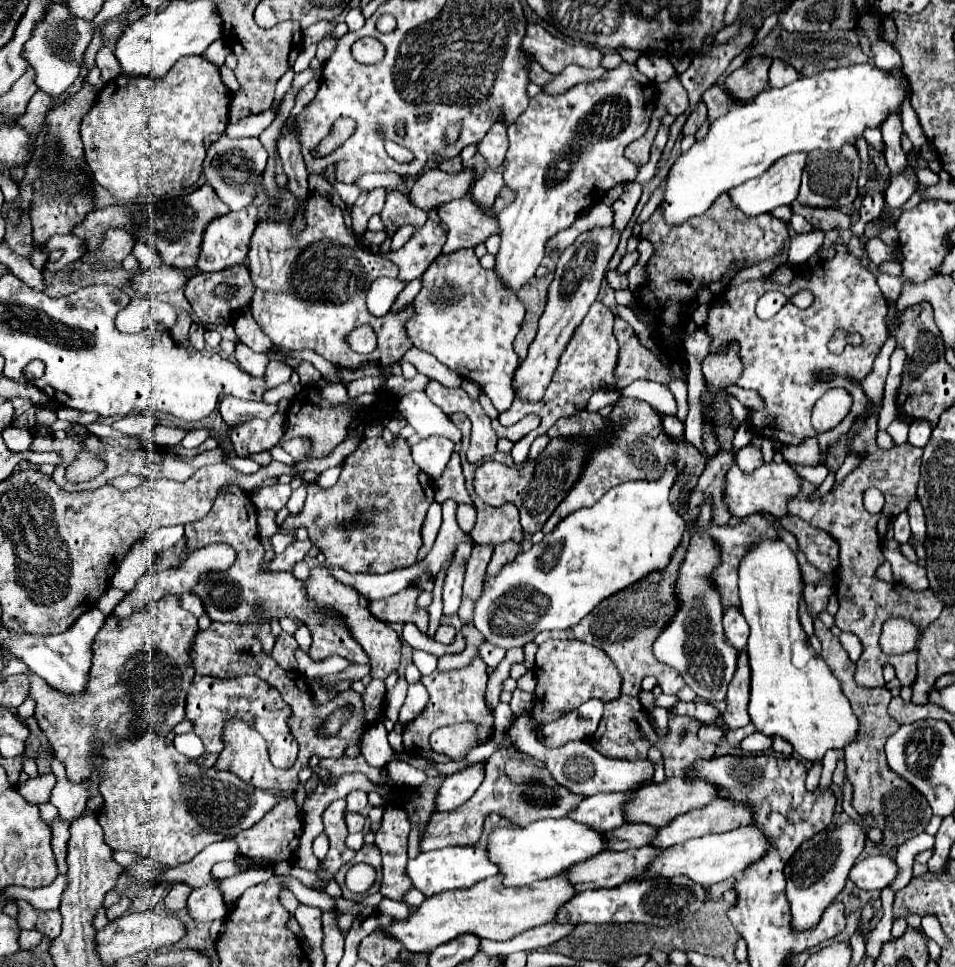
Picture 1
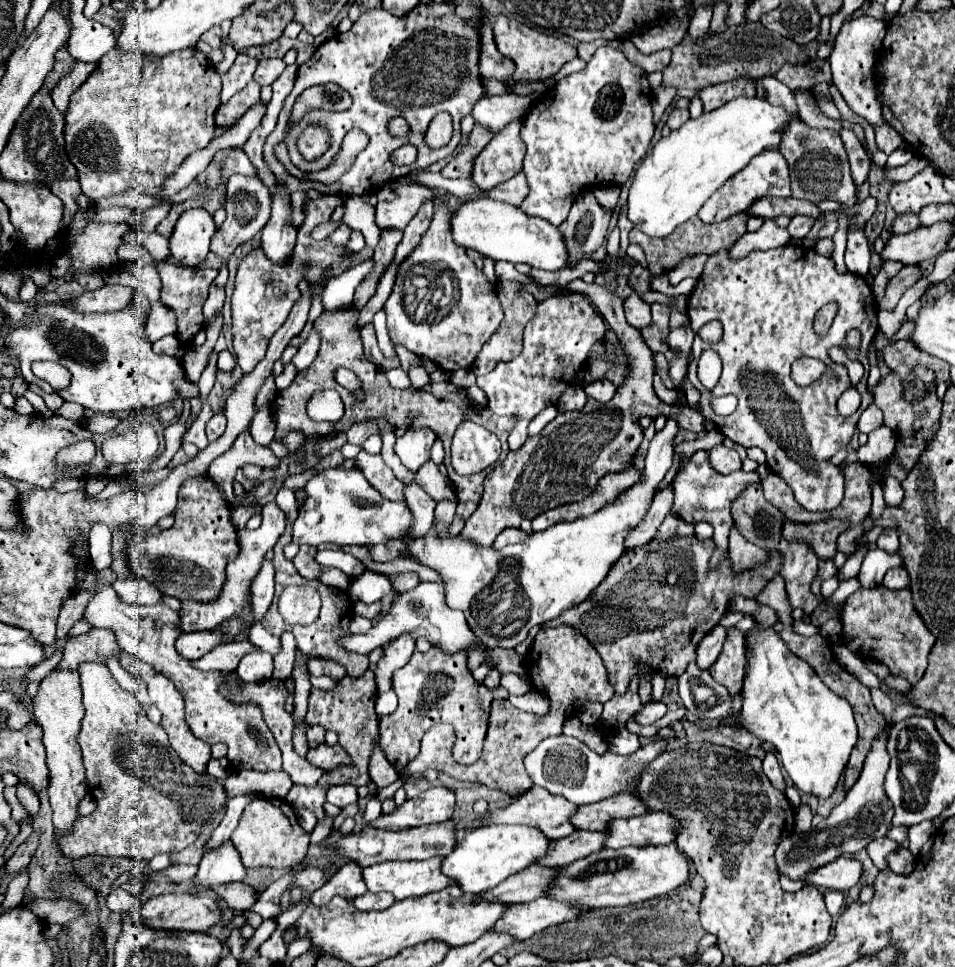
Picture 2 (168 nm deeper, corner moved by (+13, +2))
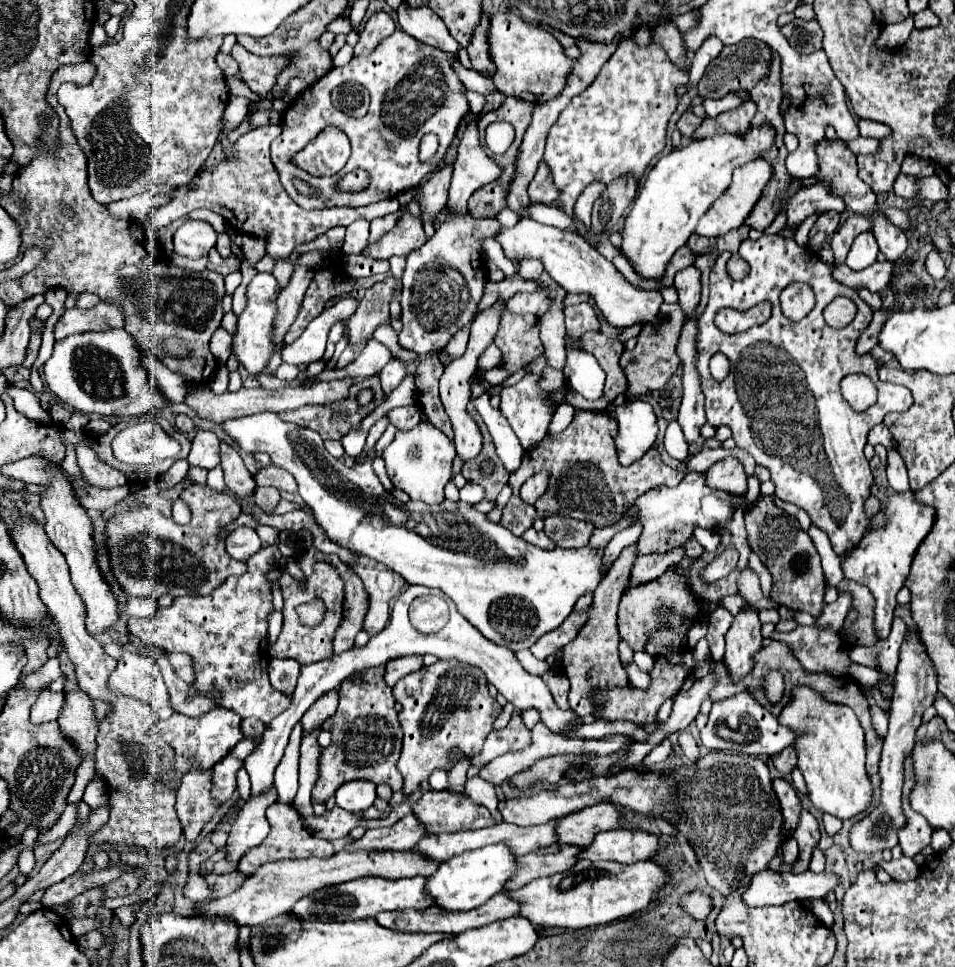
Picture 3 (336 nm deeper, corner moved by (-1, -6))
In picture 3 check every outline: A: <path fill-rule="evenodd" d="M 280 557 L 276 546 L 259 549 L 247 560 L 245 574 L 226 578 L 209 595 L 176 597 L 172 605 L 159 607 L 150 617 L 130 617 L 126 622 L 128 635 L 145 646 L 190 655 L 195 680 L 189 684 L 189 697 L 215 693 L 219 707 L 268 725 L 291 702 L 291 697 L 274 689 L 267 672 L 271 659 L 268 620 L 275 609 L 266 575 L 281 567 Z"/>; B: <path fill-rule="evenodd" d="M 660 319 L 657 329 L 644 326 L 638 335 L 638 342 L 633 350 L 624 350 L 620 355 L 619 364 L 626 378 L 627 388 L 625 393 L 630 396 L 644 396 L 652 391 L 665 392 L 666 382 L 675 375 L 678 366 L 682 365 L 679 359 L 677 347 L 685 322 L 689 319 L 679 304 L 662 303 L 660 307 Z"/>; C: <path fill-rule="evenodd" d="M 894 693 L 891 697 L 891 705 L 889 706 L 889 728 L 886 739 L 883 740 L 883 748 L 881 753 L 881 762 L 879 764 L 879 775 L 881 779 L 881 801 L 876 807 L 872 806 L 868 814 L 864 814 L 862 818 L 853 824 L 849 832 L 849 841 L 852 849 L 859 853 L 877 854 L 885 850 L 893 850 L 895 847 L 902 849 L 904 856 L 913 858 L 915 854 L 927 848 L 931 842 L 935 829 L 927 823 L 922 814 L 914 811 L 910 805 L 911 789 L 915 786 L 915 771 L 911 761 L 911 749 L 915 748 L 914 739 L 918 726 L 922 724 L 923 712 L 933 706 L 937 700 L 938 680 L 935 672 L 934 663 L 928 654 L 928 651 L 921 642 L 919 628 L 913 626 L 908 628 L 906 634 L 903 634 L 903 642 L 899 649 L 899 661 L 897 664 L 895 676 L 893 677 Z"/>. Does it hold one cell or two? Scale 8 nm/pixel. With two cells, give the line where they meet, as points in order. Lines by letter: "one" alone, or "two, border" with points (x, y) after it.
A: one
B: one
C: two, border (909, 754), (902, 763), (903, 777), (900, 807), (904, 822), (896, 833), (897, 846)

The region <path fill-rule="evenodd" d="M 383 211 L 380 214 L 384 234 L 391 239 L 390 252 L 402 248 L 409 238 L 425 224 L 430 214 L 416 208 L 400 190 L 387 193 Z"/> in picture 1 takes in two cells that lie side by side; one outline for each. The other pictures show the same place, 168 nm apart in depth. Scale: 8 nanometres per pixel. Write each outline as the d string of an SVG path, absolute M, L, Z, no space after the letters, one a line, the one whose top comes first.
M392 190L386 195L387 199L380 217L384 234L389 238L393 238L399 228L409 224L420 229L430 217L430 214L413 206L409 201L409 196L403 195L400 190Z
M410 224L407 226L403 226L403 228L399 228L397 232L393 235L391 239L391 246L390 252L393 253L394 251L402 248L404 244L406 244L409 238L415 233L416 228L411 226Z

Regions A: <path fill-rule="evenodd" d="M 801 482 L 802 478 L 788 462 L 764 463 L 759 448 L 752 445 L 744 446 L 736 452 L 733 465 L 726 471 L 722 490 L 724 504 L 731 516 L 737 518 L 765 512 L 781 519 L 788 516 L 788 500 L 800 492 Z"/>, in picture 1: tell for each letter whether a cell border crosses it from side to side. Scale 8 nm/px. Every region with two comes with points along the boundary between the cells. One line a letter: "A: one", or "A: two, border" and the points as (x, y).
A: two, border (734, 460), (745, 472), (750, 472), (763, 463)

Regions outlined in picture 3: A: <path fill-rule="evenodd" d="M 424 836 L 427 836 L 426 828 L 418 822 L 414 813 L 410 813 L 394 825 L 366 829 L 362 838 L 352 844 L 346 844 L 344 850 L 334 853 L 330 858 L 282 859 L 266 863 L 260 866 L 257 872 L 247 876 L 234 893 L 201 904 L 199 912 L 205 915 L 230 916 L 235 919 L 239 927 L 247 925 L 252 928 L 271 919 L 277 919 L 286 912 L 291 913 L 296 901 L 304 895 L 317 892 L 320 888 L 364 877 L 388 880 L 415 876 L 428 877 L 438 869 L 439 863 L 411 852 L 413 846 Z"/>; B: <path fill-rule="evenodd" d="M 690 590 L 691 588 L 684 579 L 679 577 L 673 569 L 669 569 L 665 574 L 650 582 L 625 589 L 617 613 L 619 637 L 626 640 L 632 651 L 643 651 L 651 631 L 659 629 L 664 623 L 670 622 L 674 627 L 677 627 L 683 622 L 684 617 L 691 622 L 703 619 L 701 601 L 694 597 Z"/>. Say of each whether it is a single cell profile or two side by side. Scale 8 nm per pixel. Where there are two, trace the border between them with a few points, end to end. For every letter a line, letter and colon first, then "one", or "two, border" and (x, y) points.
A: two, border (410, 850), (377, 850), (344, 851)
B: one

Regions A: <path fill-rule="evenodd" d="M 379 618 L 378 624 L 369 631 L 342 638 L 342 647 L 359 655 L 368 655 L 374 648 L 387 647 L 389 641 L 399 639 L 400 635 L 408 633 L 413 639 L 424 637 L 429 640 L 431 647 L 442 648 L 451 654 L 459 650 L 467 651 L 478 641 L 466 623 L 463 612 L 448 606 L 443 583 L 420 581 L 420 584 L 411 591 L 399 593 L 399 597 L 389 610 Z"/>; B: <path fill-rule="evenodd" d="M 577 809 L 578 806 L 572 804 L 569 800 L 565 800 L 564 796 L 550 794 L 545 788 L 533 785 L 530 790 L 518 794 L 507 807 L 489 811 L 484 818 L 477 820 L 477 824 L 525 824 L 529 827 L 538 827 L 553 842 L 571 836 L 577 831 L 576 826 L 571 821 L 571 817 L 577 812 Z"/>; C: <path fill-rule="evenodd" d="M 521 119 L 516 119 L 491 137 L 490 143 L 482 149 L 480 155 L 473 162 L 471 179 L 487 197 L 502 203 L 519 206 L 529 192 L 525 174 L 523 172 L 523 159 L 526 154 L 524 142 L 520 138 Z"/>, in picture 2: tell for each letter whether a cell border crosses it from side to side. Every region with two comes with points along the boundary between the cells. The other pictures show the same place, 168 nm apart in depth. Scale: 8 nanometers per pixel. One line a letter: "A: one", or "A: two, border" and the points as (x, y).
A: one
B: one
C: two, border (522, 171), (498, 183), (487, 192)

